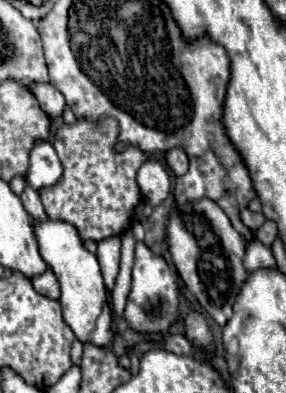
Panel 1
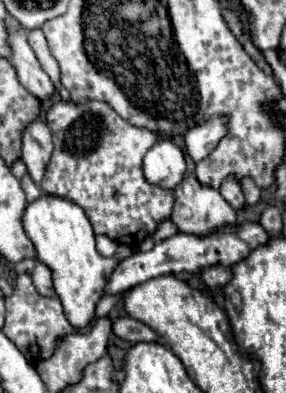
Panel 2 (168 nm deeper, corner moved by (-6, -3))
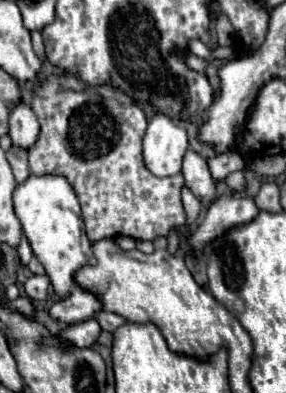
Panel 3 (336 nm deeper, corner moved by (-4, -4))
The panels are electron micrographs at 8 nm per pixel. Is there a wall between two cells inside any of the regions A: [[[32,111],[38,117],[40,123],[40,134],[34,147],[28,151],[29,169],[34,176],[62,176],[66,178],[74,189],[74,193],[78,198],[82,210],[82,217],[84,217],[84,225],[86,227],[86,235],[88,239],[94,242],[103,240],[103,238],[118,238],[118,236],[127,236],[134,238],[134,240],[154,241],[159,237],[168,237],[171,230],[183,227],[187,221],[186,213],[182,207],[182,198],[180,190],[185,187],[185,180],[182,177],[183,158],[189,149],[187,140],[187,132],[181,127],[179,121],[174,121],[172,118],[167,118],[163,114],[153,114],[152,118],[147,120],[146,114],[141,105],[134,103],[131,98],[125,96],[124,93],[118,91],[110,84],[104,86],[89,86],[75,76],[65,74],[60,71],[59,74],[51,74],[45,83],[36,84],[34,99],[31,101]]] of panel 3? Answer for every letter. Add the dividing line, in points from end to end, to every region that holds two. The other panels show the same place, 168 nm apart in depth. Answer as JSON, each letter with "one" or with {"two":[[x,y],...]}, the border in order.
{"A":{"two":[[149,121],[142,138],[143,164],[160,177],[180,173]]}}

